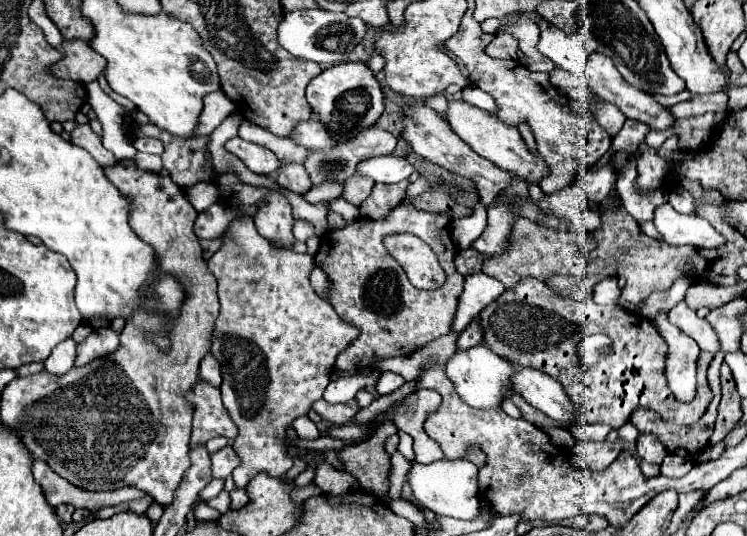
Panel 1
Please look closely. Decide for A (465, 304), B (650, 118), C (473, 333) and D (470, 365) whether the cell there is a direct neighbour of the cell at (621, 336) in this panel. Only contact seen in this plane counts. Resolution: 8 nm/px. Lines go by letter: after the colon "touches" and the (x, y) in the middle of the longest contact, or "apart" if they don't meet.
A: touches (490, 303)
B: apart
C: touches (482, 328)
D: touches (494, 351)

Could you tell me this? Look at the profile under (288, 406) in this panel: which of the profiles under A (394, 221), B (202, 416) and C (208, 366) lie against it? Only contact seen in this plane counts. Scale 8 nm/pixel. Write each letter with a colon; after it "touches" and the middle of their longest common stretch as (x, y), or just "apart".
A: touches (348, 324)
B: touches (228, 412)
C: touches (218, 367)

